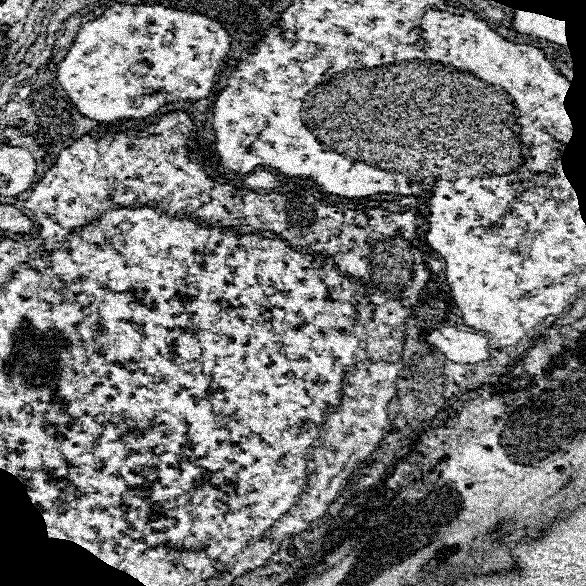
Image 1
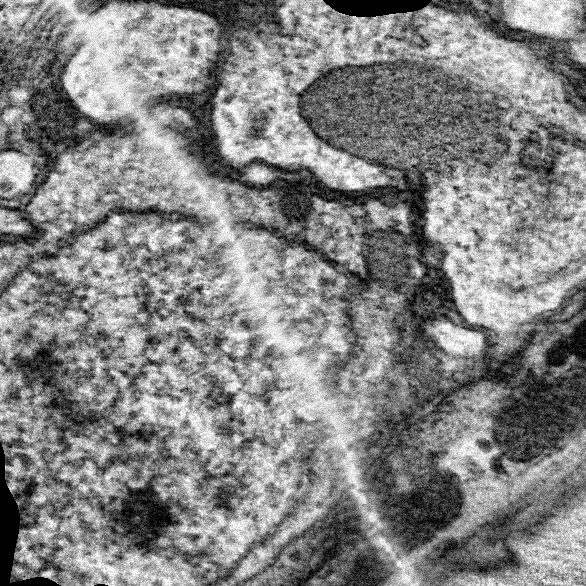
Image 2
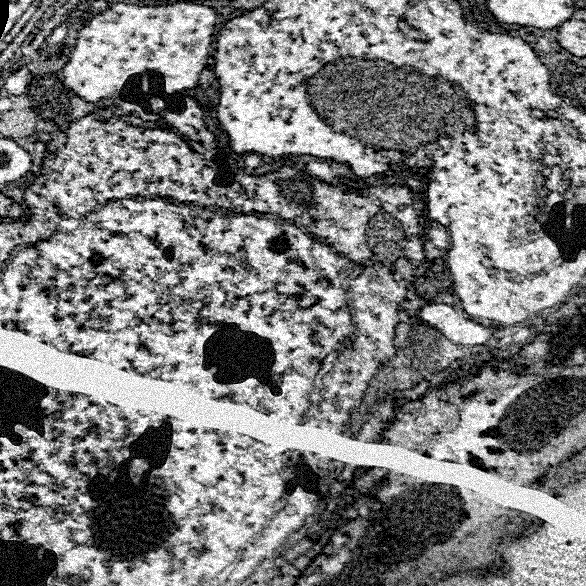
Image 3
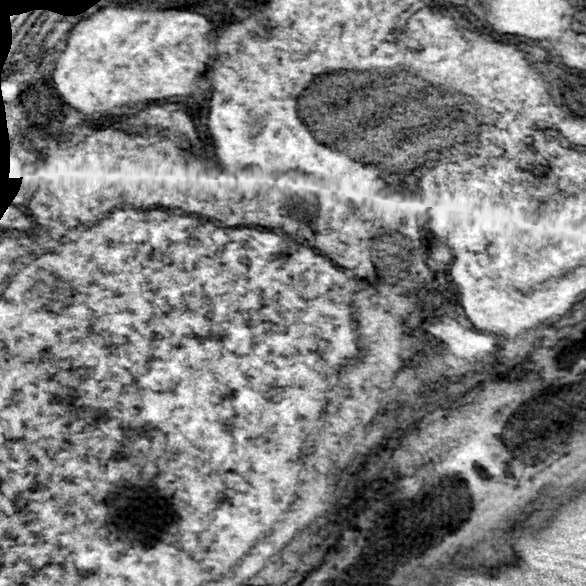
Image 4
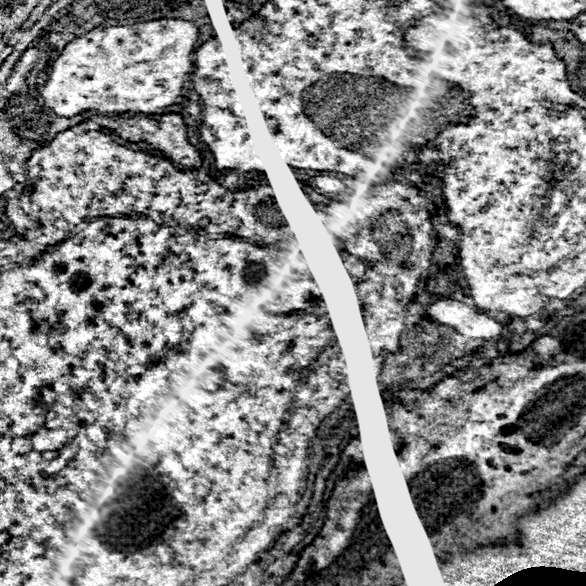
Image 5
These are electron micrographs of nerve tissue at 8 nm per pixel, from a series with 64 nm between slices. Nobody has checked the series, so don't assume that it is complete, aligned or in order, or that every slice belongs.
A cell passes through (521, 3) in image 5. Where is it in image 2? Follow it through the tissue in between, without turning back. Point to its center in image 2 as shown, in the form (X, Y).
(552, 15)

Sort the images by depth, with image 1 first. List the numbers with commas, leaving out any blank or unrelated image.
1, 2, 4, 3, 5

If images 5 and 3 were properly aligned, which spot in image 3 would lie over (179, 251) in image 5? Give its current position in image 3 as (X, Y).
(199, 229)

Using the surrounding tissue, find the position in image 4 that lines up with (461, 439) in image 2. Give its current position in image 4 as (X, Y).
(471, 444)

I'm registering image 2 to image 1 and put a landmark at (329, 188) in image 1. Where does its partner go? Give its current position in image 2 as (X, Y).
(326, 184)

